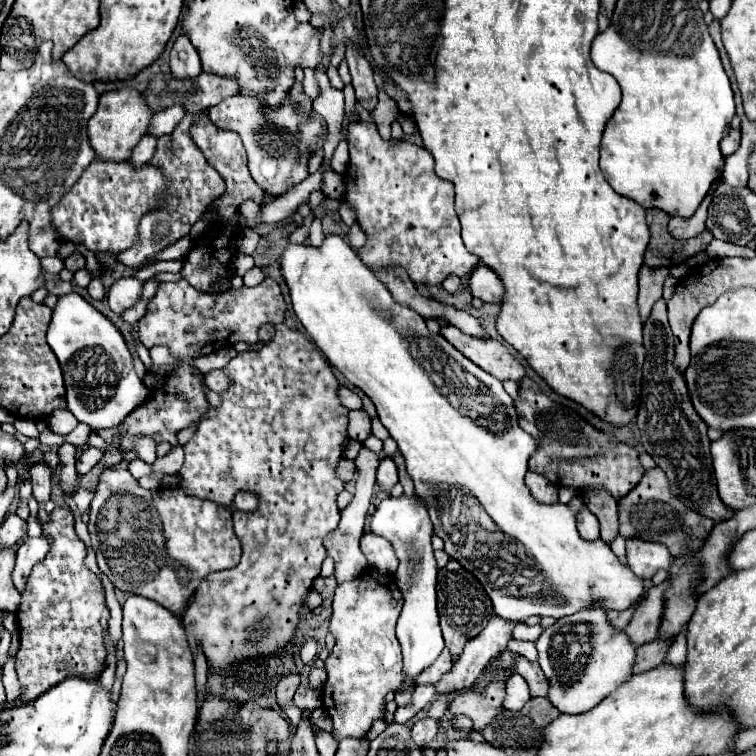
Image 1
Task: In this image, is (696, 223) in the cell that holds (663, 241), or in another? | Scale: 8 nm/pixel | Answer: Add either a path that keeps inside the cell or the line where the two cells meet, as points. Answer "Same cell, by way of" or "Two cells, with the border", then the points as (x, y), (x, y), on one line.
Two cells, with the border (670, 217), (668, 229), (669, 232), (675, 238), (694, 238), (695, 236), (698, 236), (701, 232), (703, 232), (703, 230), (706, 229)

